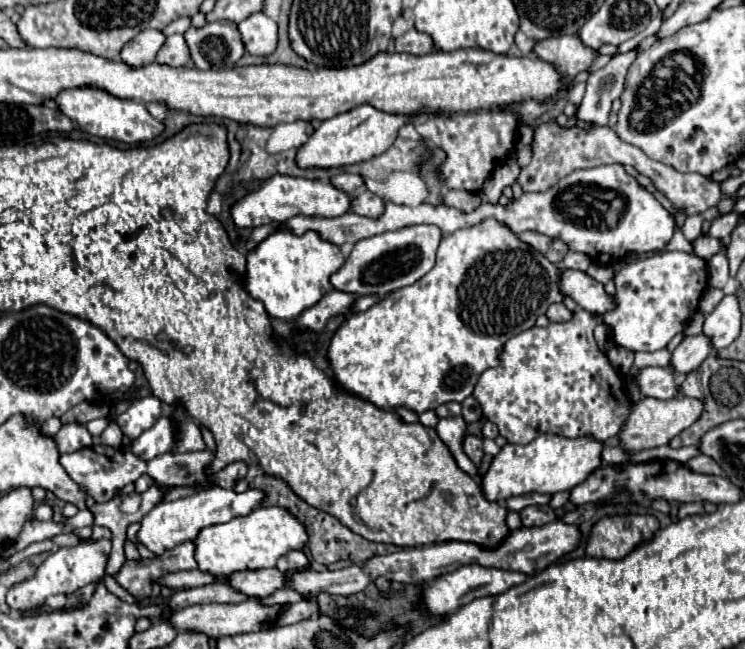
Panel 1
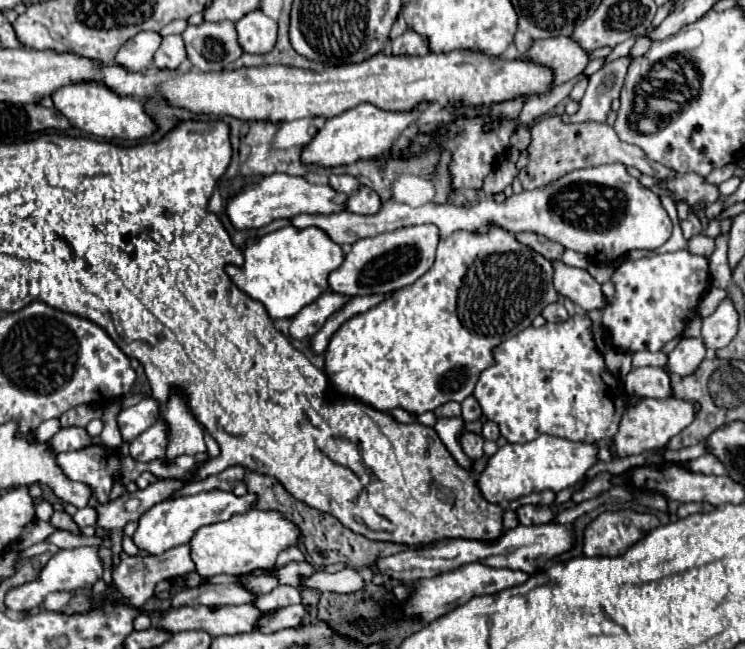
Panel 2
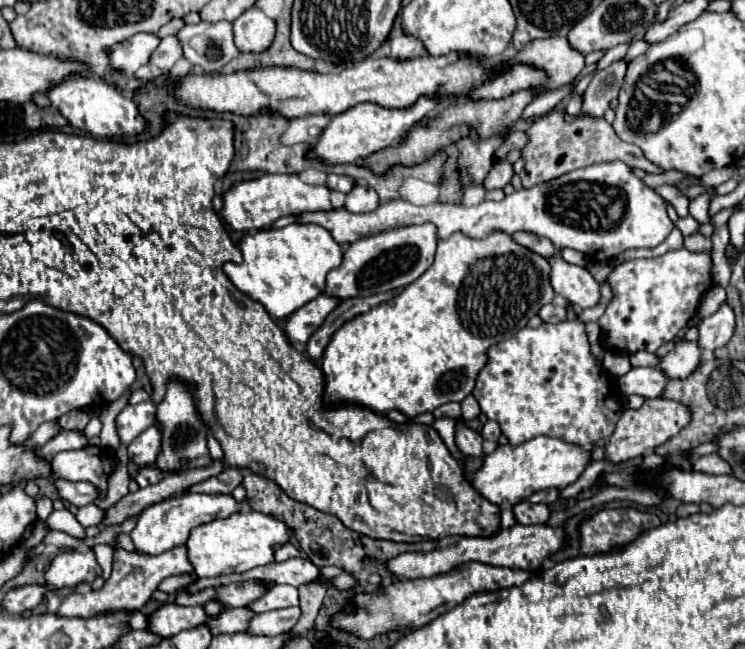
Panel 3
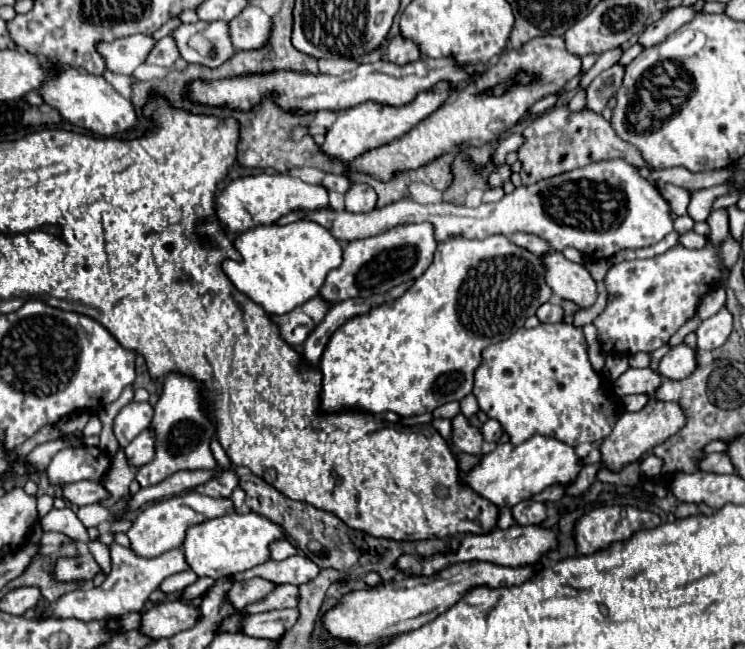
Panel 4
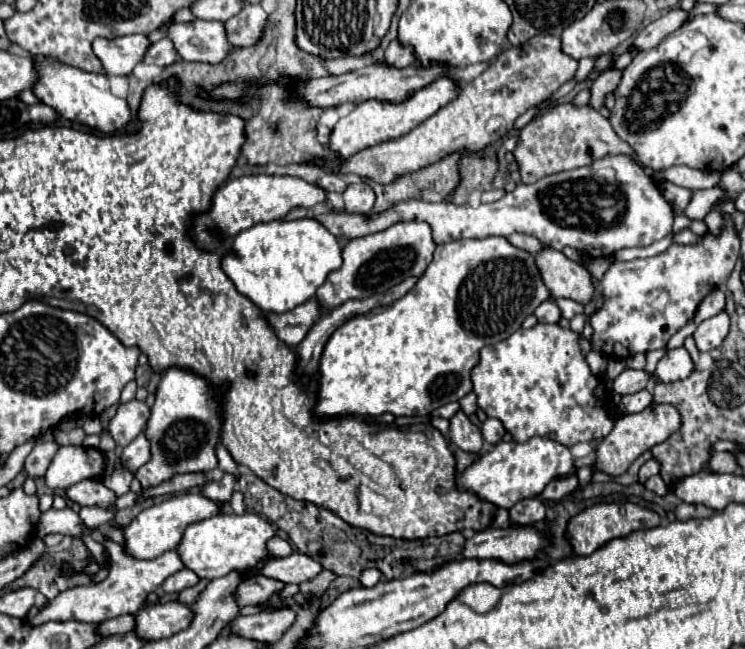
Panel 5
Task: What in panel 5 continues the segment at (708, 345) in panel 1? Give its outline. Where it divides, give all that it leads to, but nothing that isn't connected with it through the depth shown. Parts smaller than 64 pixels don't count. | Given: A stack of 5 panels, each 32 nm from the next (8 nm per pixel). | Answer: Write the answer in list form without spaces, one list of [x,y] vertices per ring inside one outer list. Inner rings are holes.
[[[680,346],[664,354],[664,358],[656,366],[656,378],[660,378],[660,382],[676,382],[688,378],[692,370],[694,370],[692,356],[684,346]]]

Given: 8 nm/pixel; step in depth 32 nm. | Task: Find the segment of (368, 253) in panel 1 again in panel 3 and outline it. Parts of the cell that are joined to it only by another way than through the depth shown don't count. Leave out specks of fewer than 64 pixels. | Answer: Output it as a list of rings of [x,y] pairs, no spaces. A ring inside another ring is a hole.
[[[432,224],[402,226],[376,236],[360,238],[354,244],[350,244],[350,248],[344,252],[344,262],[328,274],[326,294],[340,298],[354,298],[354,296],[372,296],[408,286],[432,266],[436,244],[438,244],[438,236],[436,236],[436,226]]]

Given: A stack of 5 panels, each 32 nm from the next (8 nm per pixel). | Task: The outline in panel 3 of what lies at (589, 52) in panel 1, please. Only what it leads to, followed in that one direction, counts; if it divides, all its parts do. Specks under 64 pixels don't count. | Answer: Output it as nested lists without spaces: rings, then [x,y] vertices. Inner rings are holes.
[[[556,36],[556,38],[544,38],[532,42],[528,50],[518,52],[514,58],[502,62],[502,66],[516,64],[516,62],[538,66],[546,70],[546,74],[550,76],[546,90],[552,90],[574,80],[584,68],[584,58],[586,56],[582,52],[570,46],[568,38]]]

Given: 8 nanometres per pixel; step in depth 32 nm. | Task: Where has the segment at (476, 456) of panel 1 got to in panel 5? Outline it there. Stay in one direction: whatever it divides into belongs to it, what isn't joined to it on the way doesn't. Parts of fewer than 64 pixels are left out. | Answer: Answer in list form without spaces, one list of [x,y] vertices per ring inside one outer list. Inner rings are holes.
[[[462,410],[450,418],[448,438],[456,448],[460,448],[464,452],[472,452],[472,454],[480,454],[480,448],[484,442],[480,428],[474,426]]]

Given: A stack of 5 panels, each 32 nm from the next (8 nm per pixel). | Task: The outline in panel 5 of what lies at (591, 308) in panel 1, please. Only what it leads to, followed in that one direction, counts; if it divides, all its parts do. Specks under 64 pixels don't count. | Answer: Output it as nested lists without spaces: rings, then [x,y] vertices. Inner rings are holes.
[[[552,248],[536,254],[536,264],[540,266],[540,274],[544,274],[544,284],[556,298],[570,298],[582,306],[594,300],[594,282],[582,264],[568,260]]]

